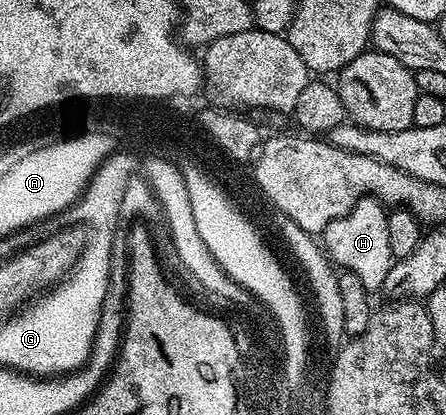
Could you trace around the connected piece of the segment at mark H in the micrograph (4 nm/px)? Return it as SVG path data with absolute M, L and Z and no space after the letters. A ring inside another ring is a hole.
M369 195L359 199L352 211L348 211L348 215L328 223L328 227L321 231L320 244L327 258L339 270L358 276L367 291L381 290L384 279L388 279L388 271L396 260L392 255L392 247L388 247L387 206L377 197Z

